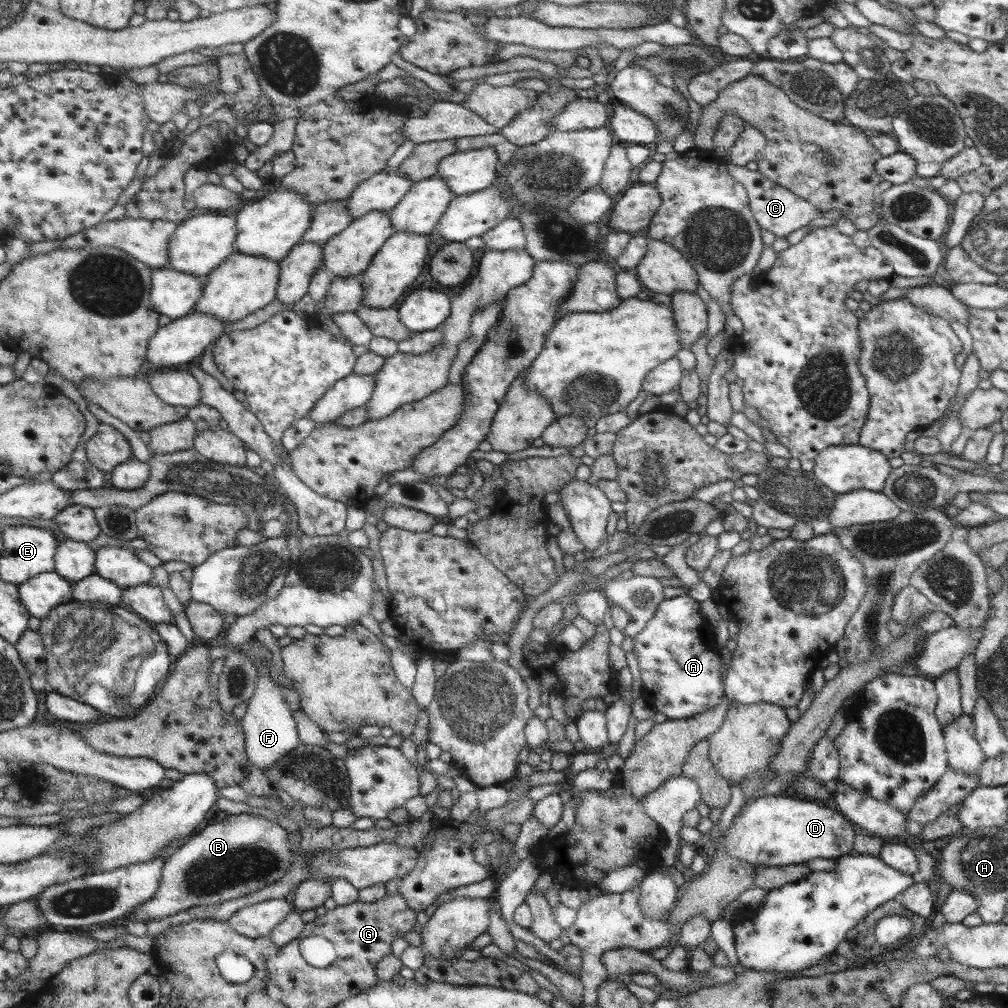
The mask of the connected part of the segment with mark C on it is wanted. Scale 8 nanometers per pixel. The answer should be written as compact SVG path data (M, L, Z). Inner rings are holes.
M732 162L727 163L730 176L737 182L740 182L747 191L749 207L752 215L755 216L756 223L759 226L774 234L775 237L787 237L799 228L808 226L810 222L822 216L820 208L808 203L806 199L792 194L792 191L786 187L779 186L778 183L772 182L767 176L760 174L758 171L747 170L746 167L736 165Z

